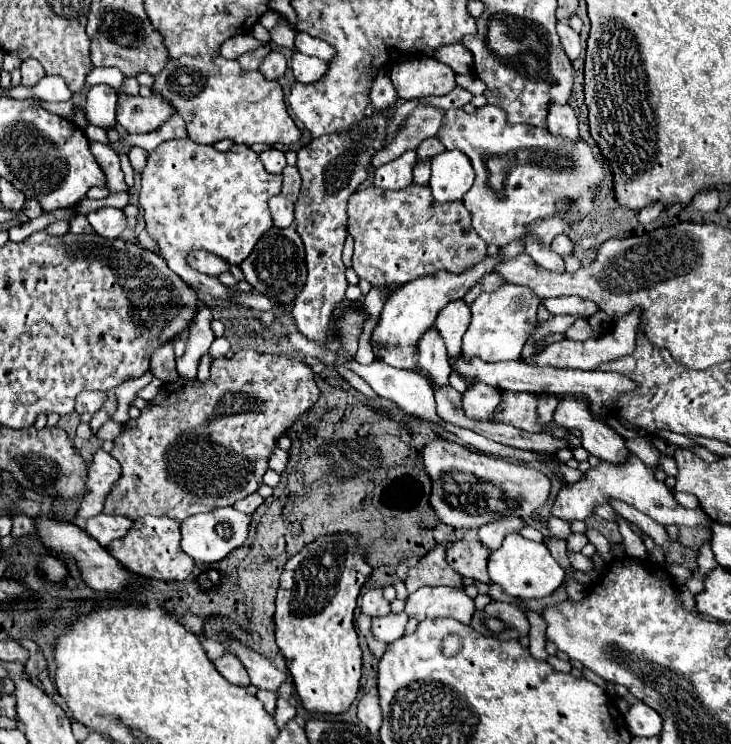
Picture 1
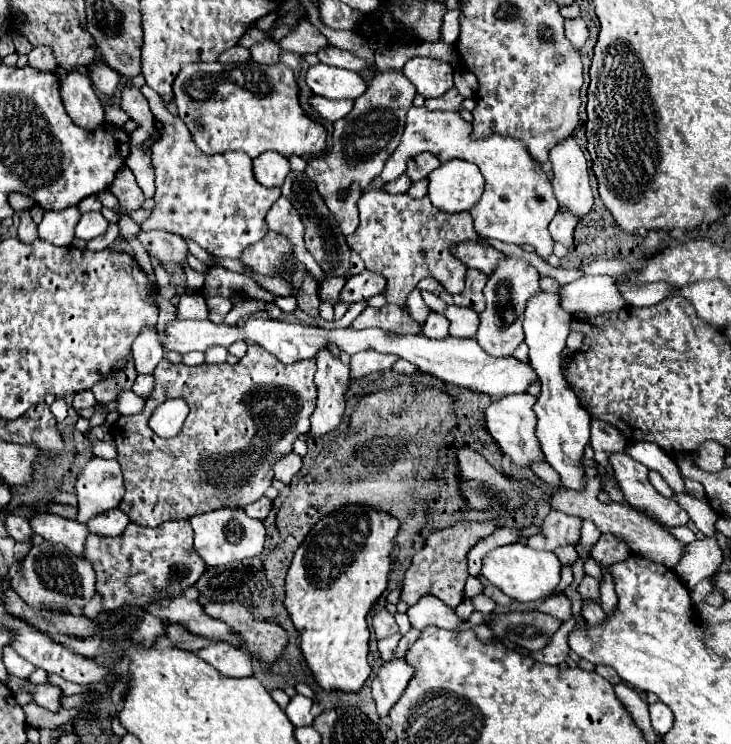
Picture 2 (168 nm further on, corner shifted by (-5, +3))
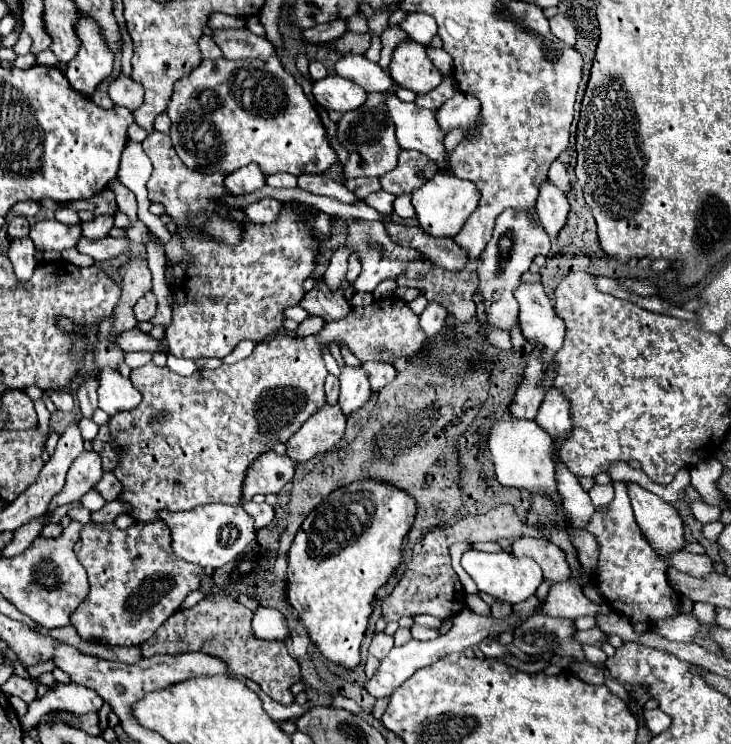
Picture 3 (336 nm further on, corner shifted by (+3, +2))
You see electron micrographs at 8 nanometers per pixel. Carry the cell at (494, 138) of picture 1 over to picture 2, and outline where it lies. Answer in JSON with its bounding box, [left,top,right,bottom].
[380,106,558,260]

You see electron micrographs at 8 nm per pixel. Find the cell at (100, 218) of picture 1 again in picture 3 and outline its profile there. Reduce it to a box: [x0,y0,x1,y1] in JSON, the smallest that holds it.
[30,219,82,251]

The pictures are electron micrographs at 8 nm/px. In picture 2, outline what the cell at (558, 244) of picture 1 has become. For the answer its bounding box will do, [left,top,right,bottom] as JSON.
[550,208,578,246]

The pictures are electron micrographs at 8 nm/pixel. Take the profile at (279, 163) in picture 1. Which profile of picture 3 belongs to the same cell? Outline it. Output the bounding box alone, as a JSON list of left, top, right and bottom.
[224,165,266,195]

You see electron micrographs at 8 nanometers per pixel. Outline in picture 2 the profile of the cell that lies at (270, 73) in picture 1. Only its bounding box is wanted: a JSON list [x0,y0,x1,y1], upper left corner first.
[250,38,280,64]

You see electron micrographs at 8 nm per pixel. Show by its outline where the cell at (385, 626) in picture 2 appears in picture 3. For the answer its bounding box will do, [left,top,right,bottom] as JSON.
[370,633,394,659]

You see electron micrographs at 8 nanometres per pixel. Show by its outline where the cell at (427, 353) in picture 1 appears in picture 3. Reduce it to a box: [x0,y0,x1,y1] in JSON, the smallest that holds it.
[420,303,446,337]

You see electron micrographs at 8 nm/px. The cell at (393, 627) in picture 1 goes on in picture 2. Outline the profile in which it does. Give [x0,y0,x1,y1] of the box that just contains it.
[378,634,400,662]

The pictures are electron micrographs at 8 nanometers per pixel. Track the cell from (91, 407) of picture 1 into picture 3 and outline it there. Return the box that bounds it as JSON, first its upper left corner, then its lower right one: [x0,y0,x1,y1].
[50,391,74,411]

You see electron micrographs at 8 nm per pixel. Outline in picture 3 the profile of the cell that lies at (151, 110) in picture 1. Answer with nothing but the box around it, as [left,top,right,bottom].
[108,75,144,111]

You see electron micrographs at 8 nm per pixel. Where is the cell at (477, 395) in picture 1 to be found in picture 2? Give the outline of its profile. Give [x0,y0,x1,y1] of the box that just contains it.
[486,392,544,468]

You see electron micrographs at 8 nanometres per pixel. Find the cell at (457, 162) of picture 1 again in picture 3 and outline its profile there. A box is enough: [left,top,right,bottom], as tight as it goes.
[412,171,480,237]

